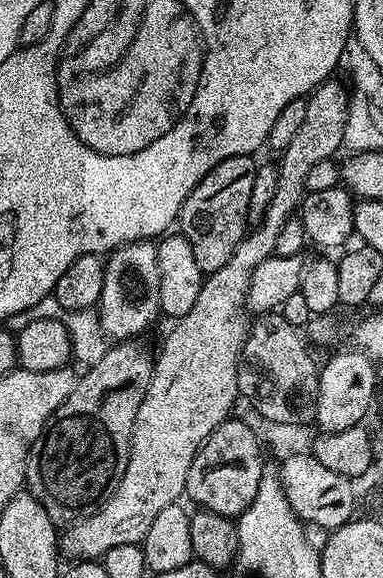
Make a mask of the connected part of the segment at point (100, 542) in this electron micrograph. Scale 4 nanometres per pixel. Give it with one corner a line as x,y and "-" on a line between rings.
331,77
325,83
321,83
319,87
314,88
306,99
306,108
304,109
304,121
301,122
299,129
293,134
292,141
289,142
286,148
280,152
282,163
277,164
278,180
276,181
276,197
272,197
272,205
268,205
268,209
260,222
253,229
247,230
245,237
240,241
240,245
236,245
236,249
232,253
232,257
220,269
209,272
202,280
202,288
200,289
200,297
196,297
196,305
192,305
192,309
188,309
188,313
184,318
177,320
173,324
174,328
166,335
166,340
162,343
162,348
158,351
158,359
153,360
154,372
150,374
150,384
144,393
144,401
140,401
140,409
136,409
136,421
134,422
134,432
132,433
132,441
130,442
130,456
128,457
128,469
124,469
124,477
120,477
120,485
116,489
116,493
112,493
109,501
102,506
94,515
89,515
87,519
82,519
78,523
69,524
61,532
60,547
63,552
66,551
71,555
71,560
74,561
94,561
99,557
108,553
108,549
116,549
116,545
128,545
129,543
141,544
142,538
148,533
148,529
152,525
152,521
158,514
166,508
167,505
179,502
183,498
186,482
188,481
188,469
192,469
192,461
196,457
198,450
202,448
202,442
210,436
214,430
224,422
231,418
234,407
234,402
239,402
238,394
238,362
242,359
242,346
246,341
246,335
250,332
251,320
246,319
248,316
248,308
246,305
246,294
248,293
248,285
250,278
254,272
254,267
260,265
260,261
269,259
274,254
276,249
276,237
280,237
280,229
284,229
284,225
292,216
301,208
304,196
307,194
306,182
308,181
308,169
312,169
312,165
316,165
325,159
334,159
337,156
337,151
343,150
344,144
344,125
346,124
346,114
350,108
350,97
347,88
342,88
337,83
337,78

